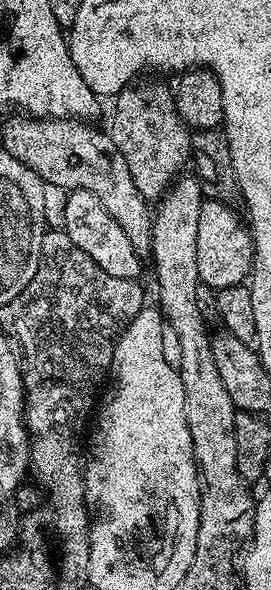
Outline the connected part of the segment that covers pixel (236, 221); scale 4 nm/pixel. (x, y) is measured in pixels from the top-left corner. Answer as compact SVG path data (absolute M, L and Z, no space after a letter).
M205 199L202 213L198 216L198 277L201 283L212 286L216 292L244 283L252 274L252 232L249 224L236 214L224 203Z

